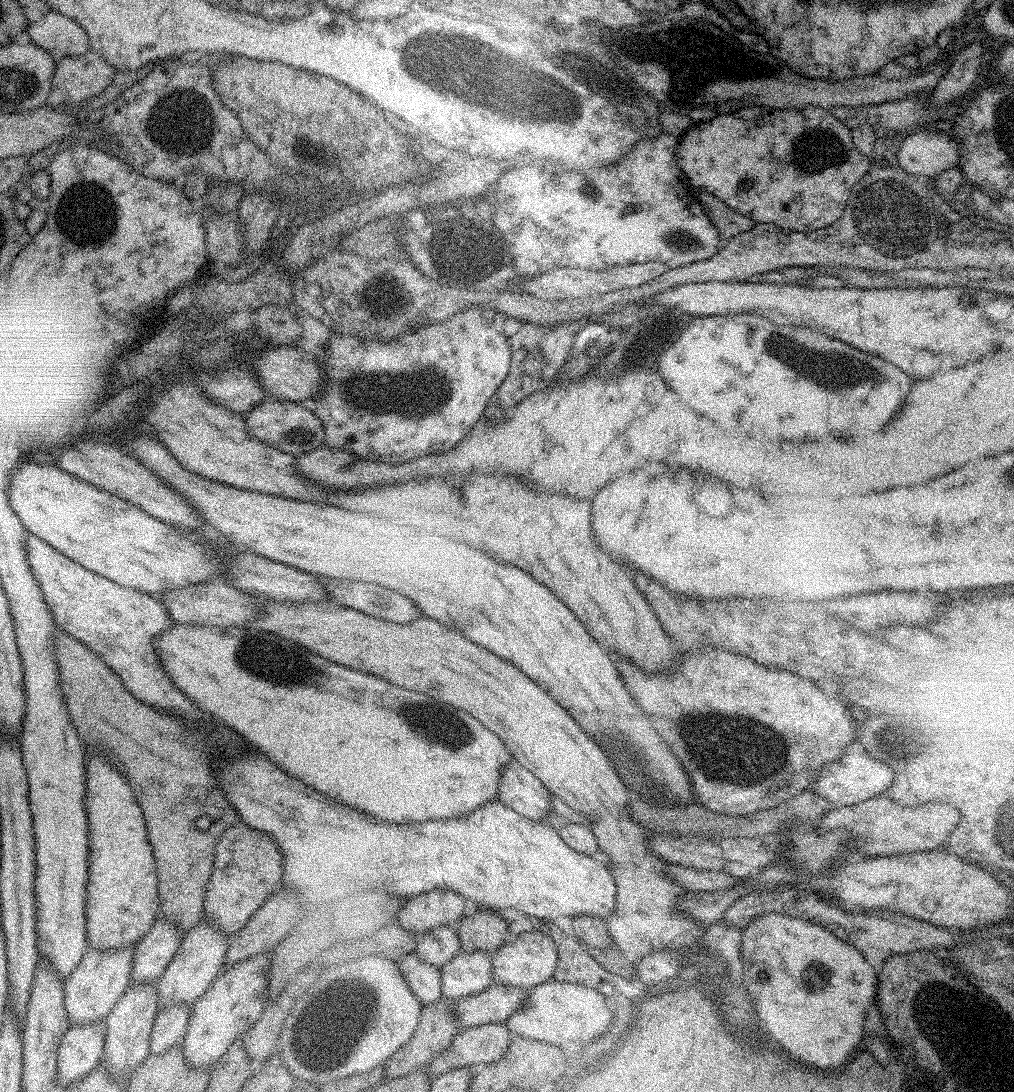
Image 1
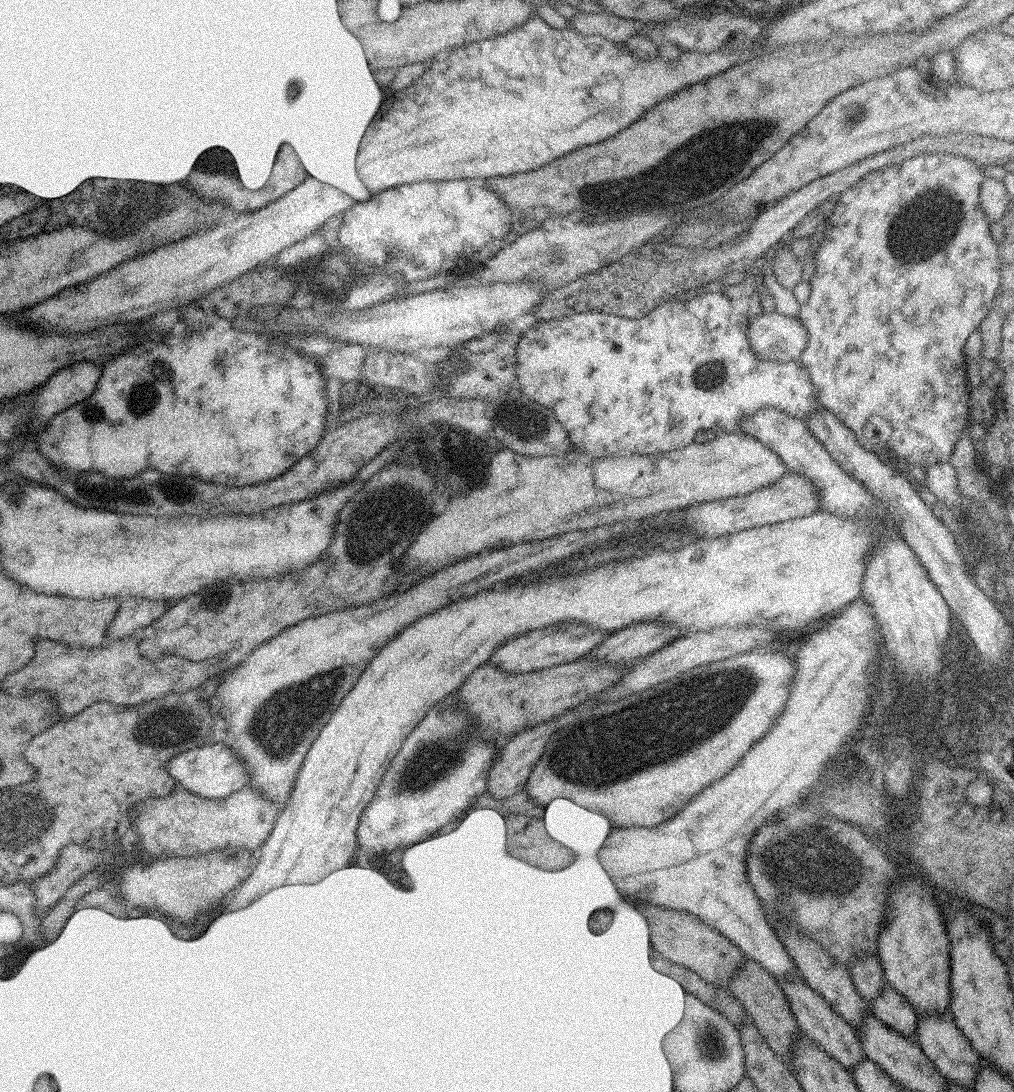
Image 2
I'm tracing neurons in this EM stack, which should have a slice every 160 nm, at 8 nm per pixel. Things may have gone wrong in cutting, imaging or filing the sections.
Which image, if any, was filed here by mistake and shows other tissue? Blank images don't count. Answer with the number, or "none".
none

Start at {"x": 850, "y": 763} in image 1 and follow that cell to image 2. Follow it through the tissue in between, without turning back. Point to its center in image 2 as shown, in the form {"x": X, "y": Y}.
{"x": 212, "y": 772}

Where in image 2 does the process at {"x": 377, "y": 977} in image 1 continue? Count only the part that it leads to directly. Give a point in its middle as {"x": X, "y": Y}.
{"x": 678, "y": 1038}

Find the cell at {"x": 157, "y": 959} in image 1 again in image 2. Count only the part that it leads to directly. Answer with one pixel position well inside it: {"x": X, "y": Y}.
{"x": 891, "y": 1009}

